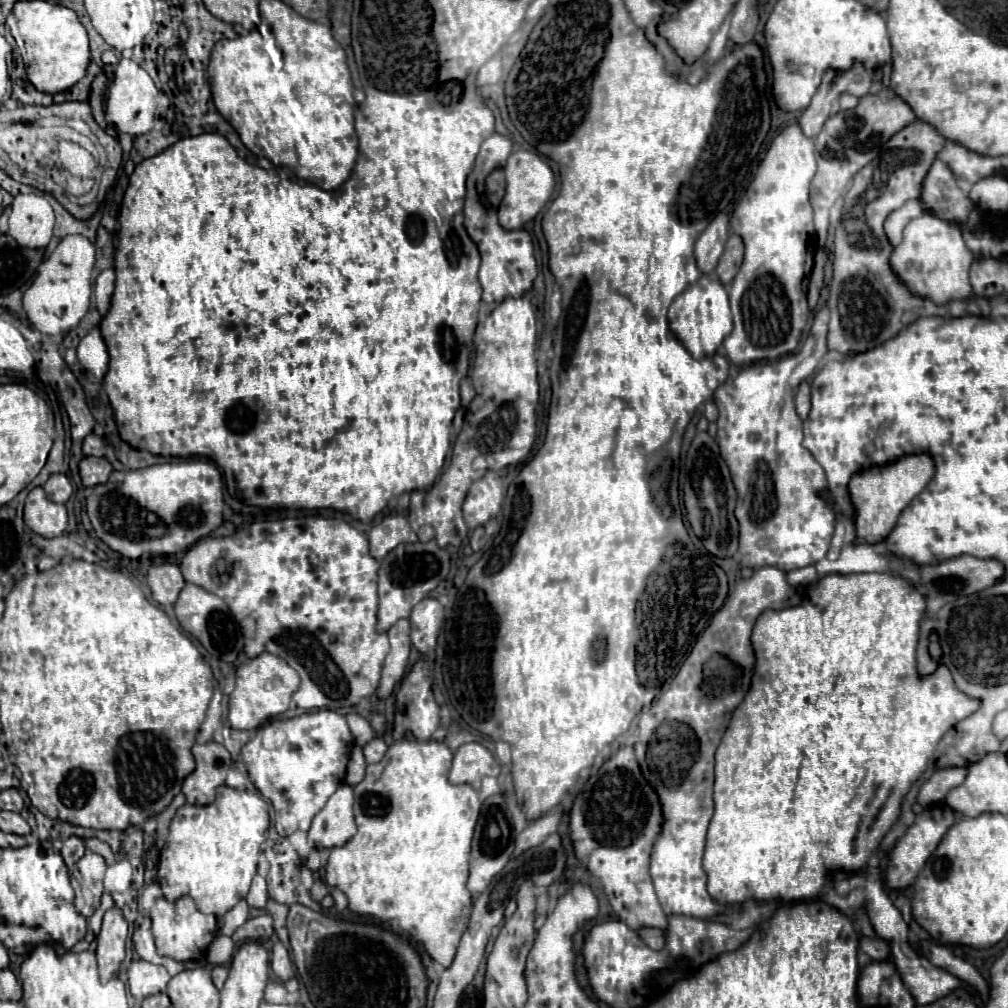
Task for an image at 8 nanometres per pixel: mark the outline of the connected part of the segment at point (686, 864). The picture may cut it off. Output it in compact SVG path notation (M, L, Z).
M772 566L760 568L754 576L740 580L724 606L714 614L710 626L698 638L670 688L644 716L640 716L638 764L646 780L656 788L664 810L664 826L652 850L650 874L660 906L668 916L684 914L710 918L724 910L724 906L714 902L706 892L706 874L702 870L704 842L714 810L710 800L714 782L714 750L726 732L732 710L742 702L750 688L754 668L750 634L754 622L766 608L786 608L788 590L786 572Z

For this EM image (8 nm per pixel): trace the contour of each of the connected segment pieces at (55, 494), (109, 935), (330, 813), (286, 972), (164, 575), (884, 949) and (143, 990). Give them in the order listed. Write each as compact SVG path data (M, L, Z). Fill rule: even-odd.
M52 474L44 484L44 492L52 502L66 502L72 494L72 484L66 474Z
M106 924L110 926L108 930L102 930L98 938L98 972L100 972L100 982L108 982L120 968L120 962L124 958L124 938L126 938L126 924Z
M342 784L312 820L312 828L308 830L310 846L316 850L344 846L356 834L352 802L352 788Z
M276 942L274 948L272 948L272 962L270 962L270 964L272 964L274 974L276 974L278 978L282 978L284 982L294 976L294 968L292 968L290 954L288 954L288 950L286 950L280 942Z
M168 561L153 564L146 574L146 582L152 590L152 598L162 606L174 604L186 584L179 565Z
M860 938L860 950L864 950L872 960L888 960L890 944L882 938Z
M134 960L132 966L128 968L128 982L132 996L142 1002L152 994L164 992L166 984L170 982L170 974L168 970L164 970L164 966L156 966L144 960Z

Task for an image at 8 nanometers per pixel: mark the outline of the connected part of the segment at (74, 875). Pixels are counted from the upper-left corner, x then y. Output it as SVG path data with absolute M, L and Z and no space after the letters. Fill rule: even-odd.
M86 852L68 872L72 888L76 892L74 908L78 914L90 918L94 910L100 906L102 898L102 878L106 872L106 862L102 856L94 852Z

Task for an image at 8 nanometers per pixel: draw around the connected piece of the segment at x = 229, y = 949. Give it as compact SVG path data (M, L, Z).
M216 936L212 946L206 952L206 962L210 966L218 966L218 964L226 964L230 962L234 954L234 942L230 936Z

